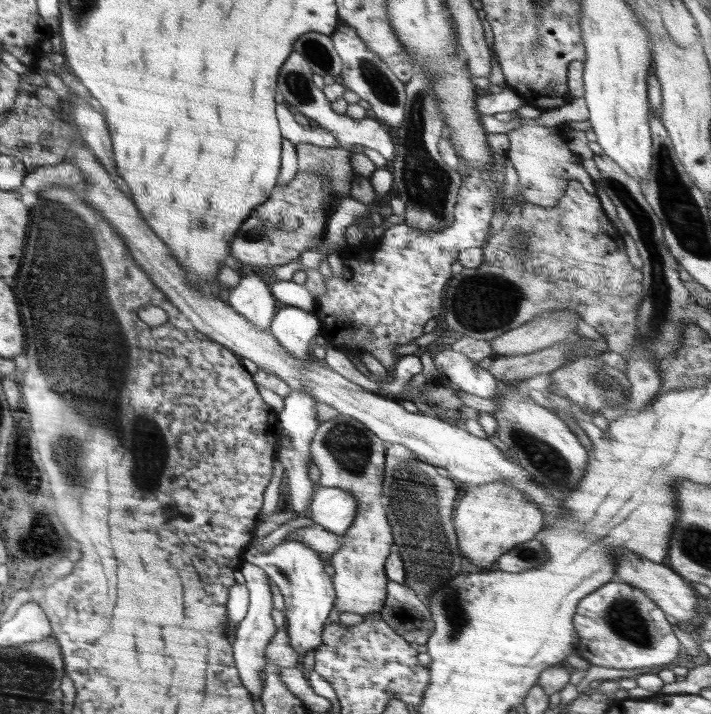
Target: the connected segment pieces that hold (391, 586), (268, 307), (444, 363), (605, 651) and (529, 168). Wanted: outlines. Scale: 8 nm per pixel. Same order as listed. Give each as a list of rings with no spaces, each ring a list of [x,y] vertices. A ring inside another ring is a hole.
[[[387,582],[387,594],[379,614],[394,632],[415,646],[425,645],[434,631],[429,608],[406,583]]]
[[[254,272],[241,276],[237,286],[230,289],[229,306],[258,330],[270,330],[276,314],[276,300],[269,290],[269,283]]]
[[[458,348],[438,352],[433,358],[440,379],[447,379],[469,392],[482,398],[495,398],[499,383],[496,377],[482,367],[477,359],[466,356]]]
[[[615,577],[578,601],[572,624],[579,637],[576,653],[593,666],[618,670],[652,668],[672,662],[680,652],[680,643],[665,612],[640,588]]]
[[[524,121],[516,130],[506,132],[510,147],[507,156],[520,180],[521,195],[525,201],[540,207],[554,207],[564,196],[568,184],[577,181],[589,194],[597,196],[595,183],[583,168],[583,158],[571,152],[565,134],[549,127]]]

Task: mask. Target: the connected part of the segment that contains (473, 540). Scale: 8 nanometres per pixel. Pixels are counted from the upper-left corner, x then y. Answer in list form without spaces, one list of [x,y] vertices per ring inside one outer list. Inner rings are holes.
[[[506,481],[470,485],[458,500],[453,512],[453,525],[461,556],[481,570],[495,568],[496,559],[517,544],[532,540],[543,530],[544,514],[518,487]]]

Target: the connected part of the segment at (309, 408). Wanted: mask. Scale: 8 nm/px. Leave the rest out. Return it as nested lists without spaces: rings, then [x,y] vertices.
[[[292,389],[290,394],[284,399],[284,409],[275,415],[275,423],[280,428],[285,430],[288,439],[290,440],[290,447],[284,448],[282,454],[277,455],[276,459],[282,463],[284,470],[287,472],[287,478],[284,482],[284,494],[289,498],[289,504],[294,515],[306,515],[308,506],[312,502],[312,496],[316,494],[314,482],[310,480],[308,475],[308,466],[312,462],[310,457],[310,443],[316,435],[316,428],[320,426],[318,421],[318,413],[316,413],[316,399],[302,389]]]

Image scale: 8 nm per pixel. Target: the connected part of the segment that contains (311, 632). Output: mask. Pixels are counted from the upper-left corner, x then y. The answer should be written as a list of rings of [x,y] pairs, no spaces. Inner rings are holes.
[[[294,532],[267,553],[260,553],[254,546],[249,546],[245,561],[266,571],[268,578],[282,593],[285,600],[285,626],[294,651],[304,657],[320,647],[322,632],[336,600],[333,578],[324,571],[320,553],[306,545]]]

